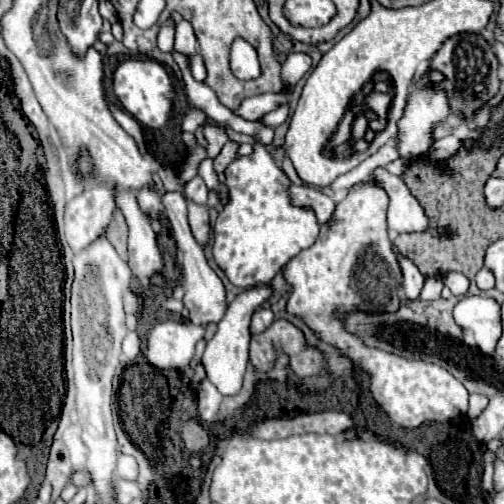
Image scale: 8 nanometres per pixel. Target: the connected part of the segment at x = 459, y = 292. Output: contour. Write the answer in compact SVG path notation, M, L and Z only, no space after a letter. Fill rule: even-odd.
M449 272L443 276L443 284L455 294L455 296L463 296L469 288L469 278L463 276L461 272Z

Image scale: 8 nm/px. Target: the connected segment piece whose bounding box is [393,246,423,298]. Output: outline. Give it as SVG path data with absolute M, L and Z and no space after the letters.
M393 246L393 252L397 254L397 262L401 264L401 274L403 274L403 292L407 298L417 298L423 286L423 274L417 270L417 266L407 258L401 256L401 252L397 252L397 248Z

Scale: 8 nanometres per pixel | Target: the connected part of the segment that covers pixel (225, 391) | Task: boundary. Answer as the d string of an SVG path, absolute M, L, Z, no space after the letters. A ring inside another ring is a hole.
M269 284L263 286L253 286L241 294L235 296L235 300L229 304L227 314L223 316L223 320L217 324L217 332L213 334L211 340L207 340L207 348L203 354L203 366L207 372L209 382L223 394L223 396L233 396L241 390L243 384L243 376L249 364L249 340L251 340L251 318L253 312L267 302L273 296L273 288Z

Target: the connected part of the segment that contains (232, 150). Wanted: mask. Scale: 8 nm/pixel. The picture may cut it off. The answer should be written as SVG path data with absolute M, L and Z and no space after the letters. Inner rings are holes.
M229 140L229 142L221 148L221 152L213 158L213 168L215 168L217 174L221 174L221 172L237 158L237 150L239 150L239 144L233 142L233 140Z

